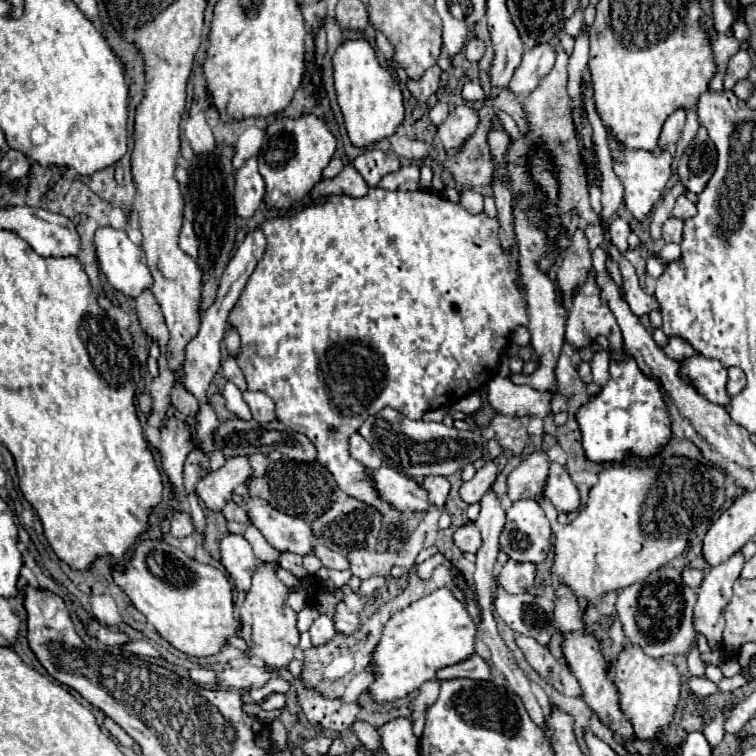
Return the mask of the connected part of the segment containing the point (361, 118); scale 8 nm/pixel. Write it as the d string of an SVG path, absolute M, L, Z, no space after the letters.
M349 39L341 43L333 55L333 69L337 101L343 111L351 143L367 147L393 135L405 117L403 95L393 75L377 61L371 43L367 39Z

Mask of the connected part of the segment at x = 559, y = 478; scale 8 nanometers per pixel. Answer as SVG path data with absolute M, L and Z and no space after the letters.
M551 463L551 471L545 485L545 497L555 505L557 511L565 513L577 511L581 505L577 485L571 481L567 469L559 463Z

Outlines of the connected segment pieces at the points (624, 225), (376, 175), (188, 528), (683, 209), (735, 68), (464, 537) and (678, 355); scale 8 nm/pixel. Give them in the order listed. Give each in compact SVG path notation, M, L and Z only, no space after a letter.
M615 217L615 219L611 221L611 225L609 225L609 233L611 233L613 245L615 245L621 253L627 251L627 237L629 237L629 233L631 233L629 223L627 223L625 219L621 219L621 217Z
M367 149L353 161L353 167L363 175L369 187L377 187L383 175L399 170L402 165L397 157L379 149Z
M175 513L171 519L171 535L175 537L185 537L193 533L193 525L187 513Z
M681 195L681 197L677 199L677 203L675 203L673 217L677 217L677 219L691 219L695 213L697 213L695 205L693 205L689 199L685 199L685 197Z
M741 49L739 53L735 53L735 55L729 59L727 75L725 75L725 81L723 81L725 89L729 91L729 89L733 89L733 87L735 87L735 83L737 83L737 81L745 79L745 77L747 77L747 73L749 73L749 69L751 69L751 59L749 59L747 51L743 51L743 49Z
M463 523L455 533L453 533L453 541L455 545L465 553L477 553L477 549L481 547L481 533L479 527L475 523Z
M677 337L669 339L669 343L663 345L661 349L665 351L665 355L669 355L669 359L685 359L689 355L695 355L695 349L689 343L685 343L683 339L677 339Z

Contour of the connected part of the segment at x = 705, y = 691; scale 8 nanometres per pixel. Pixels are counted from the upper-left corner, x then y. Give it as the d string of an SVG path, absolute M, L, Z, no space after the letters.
M691 678L689 687L695 695L702 698L711 696L718 691L717 685L706 678Z

